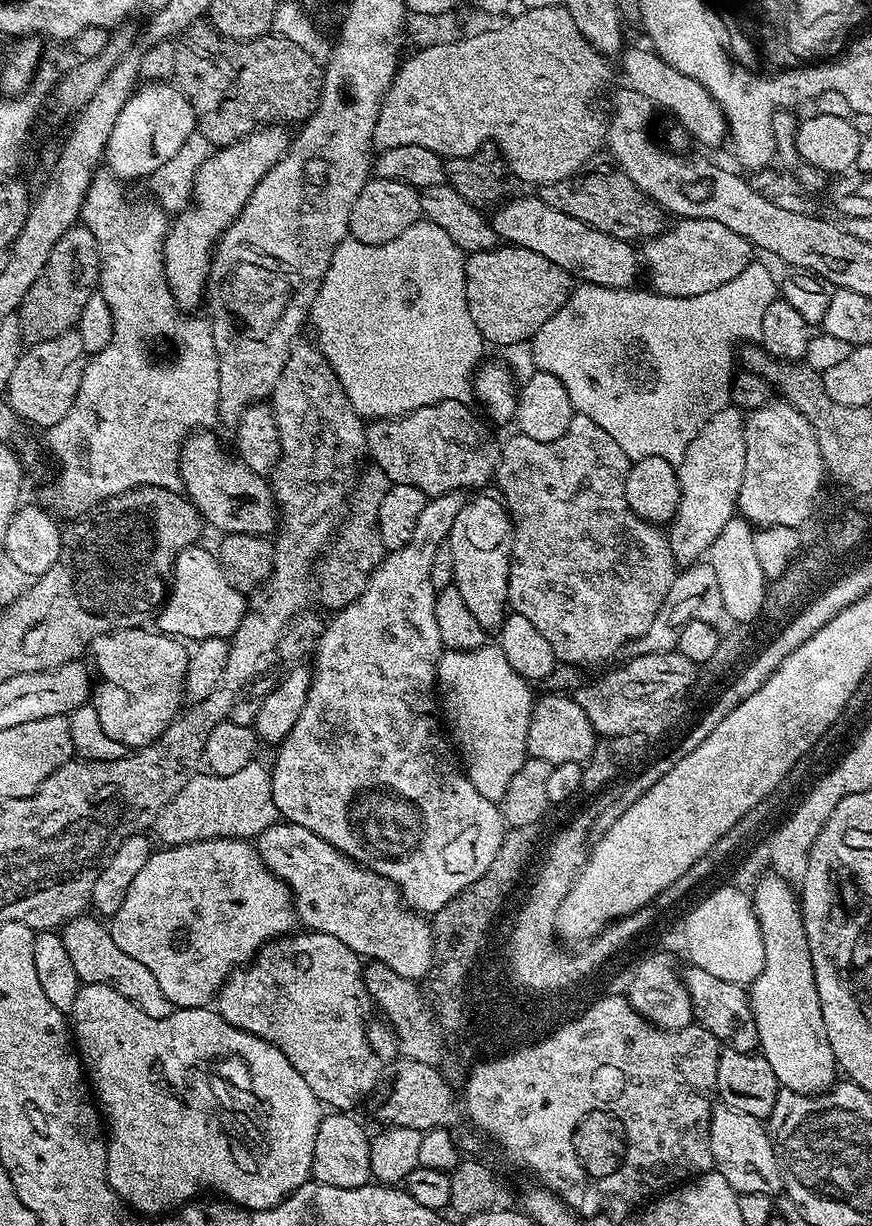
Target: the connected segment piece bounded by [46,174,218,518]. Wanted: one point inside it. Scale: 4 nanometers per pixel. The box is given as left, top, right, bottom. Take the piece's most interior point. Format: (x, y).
(124, 429)

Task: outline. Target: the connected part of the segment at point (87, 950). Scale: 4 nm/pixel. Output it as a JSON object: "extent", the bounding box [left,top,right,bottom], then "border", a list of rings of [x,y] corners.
{"extent":[62,915,174,1018],"border":[[[91,915],[75,916],[73,920],[63,925],[62,937],[67,953],[70,954],[70,962],[74,962],[74,970],[78,974],[81,985],[105,984],[110,990],[118,990],[122,998],[134,1002],[142,1014],[150,1014],[150,1018],[166,1018],[174,1006],[166,994],[162,994],[162,986],[154,979],[154,974],[142,962],[130,958],[119,946],[114,946],[114,938],[107,927],[99,924],[99,919],[91,920]]]}

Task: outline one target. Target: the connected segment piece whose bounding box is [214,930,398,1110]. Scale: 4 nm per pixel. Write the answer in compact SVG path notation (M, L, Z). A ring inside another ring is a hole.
M300 930L295 934L289 934L268 941L268 943L252 957L249 963L237 968L236 971L225 980L219 992L216 993L214 1008L215 1011L219 1012L223 1020L230 1022L230 1026L234 1026L243 1032L254 1034L258 1038L262 1038L267 1044L273 1044L275 1048L282 1050L282 1054L286 1054L290 1066L294 1066L294 1070L298 1074L302 1074L302 1078L306 1078L306 1086L310 1086L310 1090L314 1090L314 1094L320 1099L321 1105L328 1107L329 1104L329 1109L332 1110L352 1110L352 1107L354 1107L359 1100L366 1099L367 1096L375 1090L376 1083L379 1082L380 1075L384 1072L384 1064L390 1063L389 1065L391 1065L398 1056L398 1041L393 1035L392 1029L381 1023L377 1013L374 1011L373 1000L368 995L365 969L362 965L360 966L360 964L362 964L361 957L357 956L354 950L350 950L342 942L338 942L338 938L334 938L325 932Z

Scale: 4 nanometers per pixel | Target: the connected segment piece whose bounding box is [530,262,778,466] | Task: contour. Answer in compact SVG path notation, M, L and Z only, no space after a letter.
M753 262L746 266L746 270L742 270L742 274L738 274L738 278L730 278L730 282L726 282L706 294L698 294L697 296L661 296L653 294L651 291L648 291L649 293L636 291L602 288L597 284L585 284L583 282L577 283L569 295L568 301L532 337L530 345L533 362L539 371L546 374L554 374L554 378L558 378L558 382L563 386L570 398L573 409L579 415L590 418L590 422L598 422L598 426L602 426L602 430L606 430L606 434L610 434L610 438L614 438L614 442L618 442L618 446L622 446L622 450L628 455L629 461L635 462L642 458L653 456L678 466L682 462L690 442L694 442L694 438L700 432L700 427L713 414L729 407L729 396L734 375L734 349L741 342L759 341L762 318L765 317L766 308L778 296L778 280L772 277L772 272L766 265Z

